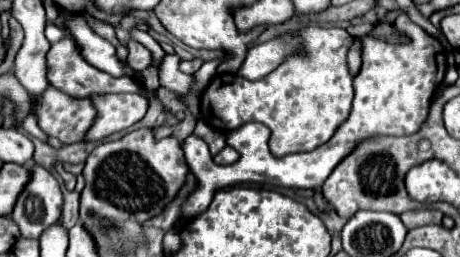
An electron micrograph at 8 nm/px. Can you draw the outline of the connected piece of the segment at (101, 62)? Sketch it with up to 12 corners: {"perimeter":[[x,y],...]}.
{"perimeter":[[82,17],[68,21],[82,57],[110,75],[134,77]]}

